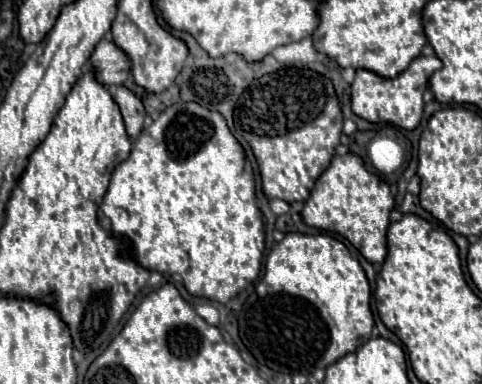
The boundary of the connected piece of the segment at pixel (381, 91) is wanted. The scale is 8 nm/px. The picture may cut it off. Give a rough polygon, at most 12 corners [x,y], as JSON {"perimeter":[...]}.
{"perimeter":[[418,56],[396,78],[356,70],[352,110],[414,130],[442,62]]}

